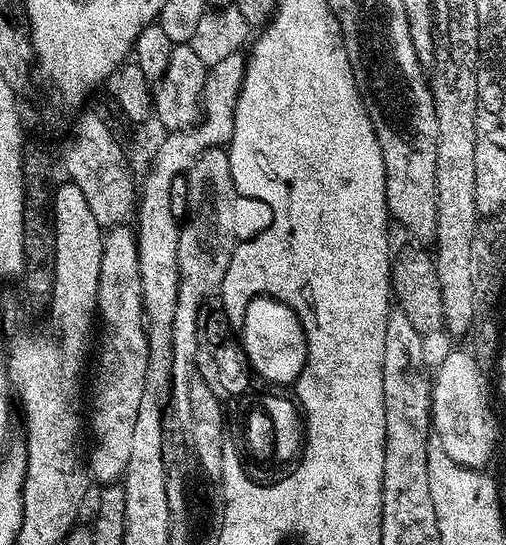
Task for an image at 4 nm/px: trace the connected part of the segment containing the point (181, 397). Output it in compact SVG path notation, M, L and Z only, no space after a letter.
M212 146L207 152L203 152L191 164L191 168L185 174L187 180L187 204L189 205L183 221L180 223L179 232L179 292L175 300L175 320L171 324L171 395L173 394L173 418L181 425L188 427L191 420L191 380L195 377L195 344L197 343L197 321L199 320L199 308L205 305L209 294L218 289L231 264L231 256L240 242L245 241L250 235L255 235L261 230L269 227L273 219L272 209L265 211L252 210L247 203L241 199L242 191L235 184L231 176L231 164L229 163L228 149Z

